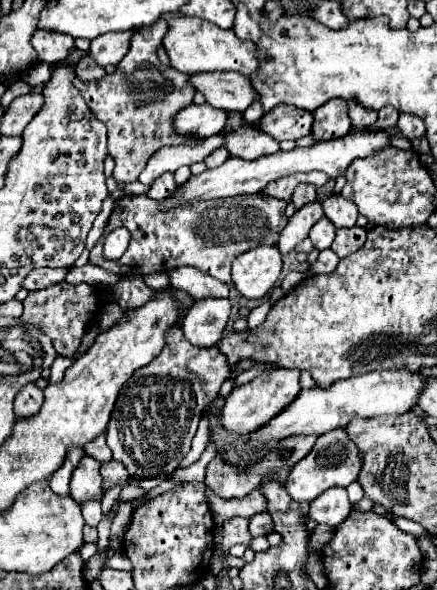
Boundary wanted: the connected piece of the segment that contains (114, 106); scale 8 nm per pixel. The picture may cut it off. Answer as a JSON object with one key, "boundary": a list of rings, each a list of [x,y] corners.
{"boundary":[[[159,18],[151,26],[137,28],[133,32],[129,52],[117,66],[115,74],[105,76],[97,82],[75,80],[75,86],[83,94],[87,106],[95,112],[99,120],[107,124],[109,154],[115,158],[113,178],[119,184],[135,182],[151,154],[157,152],[159,148],[193,140],[193,136],[179,136],[171,126],[173,116],[181,108],[191,104],[195,90],[189,86],[187,74],[163,66],[157,58],[157,48],[163,44],[167,28],[169,26],[165,18]]]}

